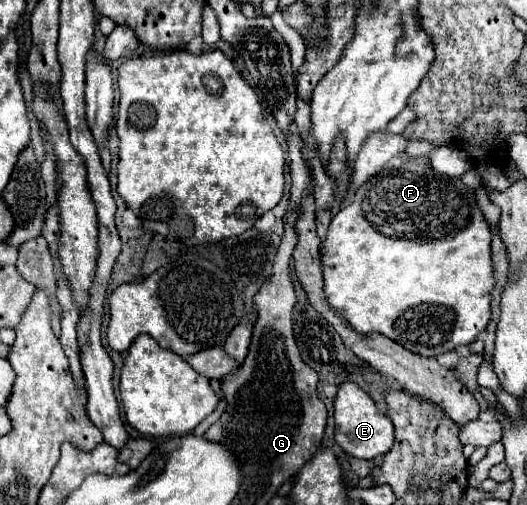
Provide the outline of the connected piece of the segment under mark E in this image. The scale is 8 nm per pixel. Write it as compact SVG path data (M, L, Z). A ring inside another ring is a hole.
M343 382L335 396L335 440L337 444L351 456L373 460L383 456L391 450L395 436L393 436L393 422L381 414L375 402L353 382Z

